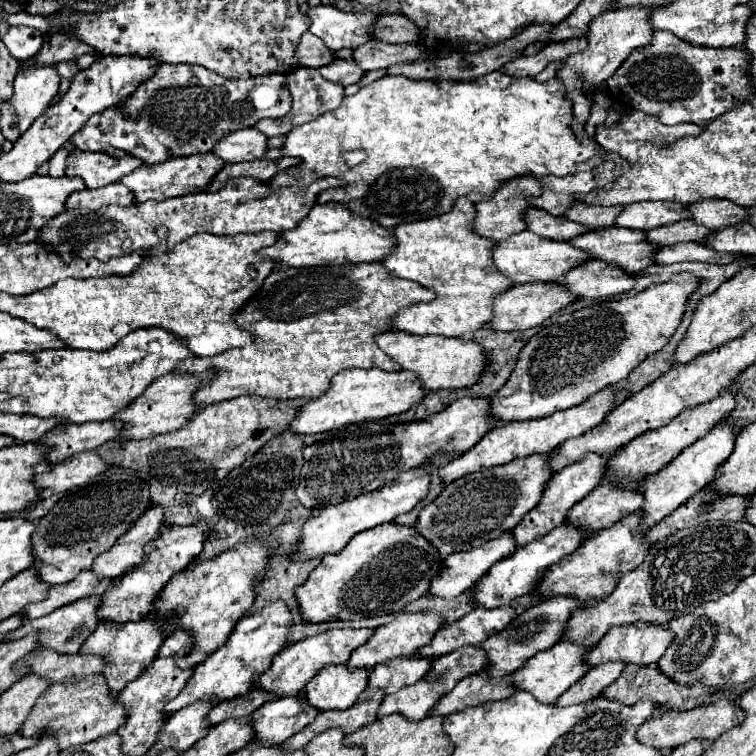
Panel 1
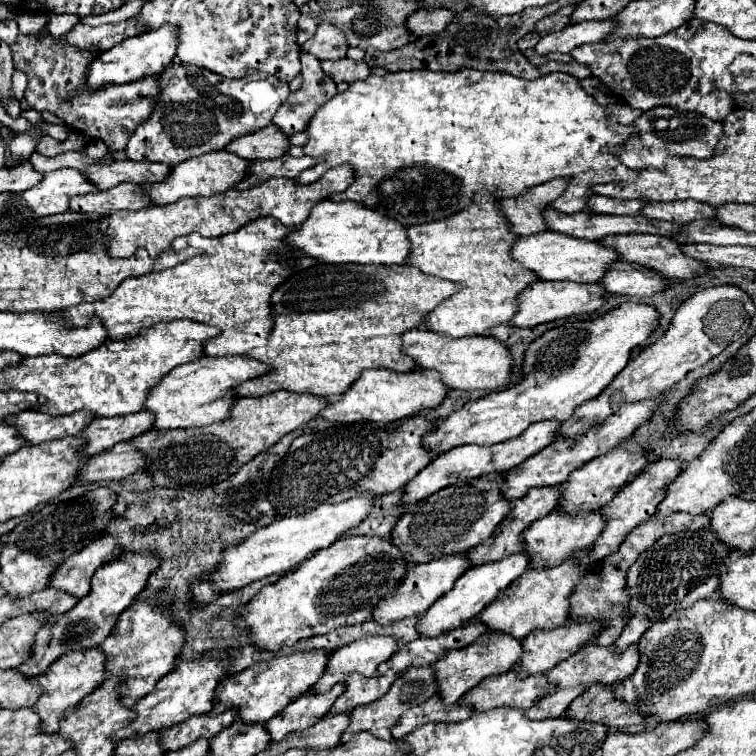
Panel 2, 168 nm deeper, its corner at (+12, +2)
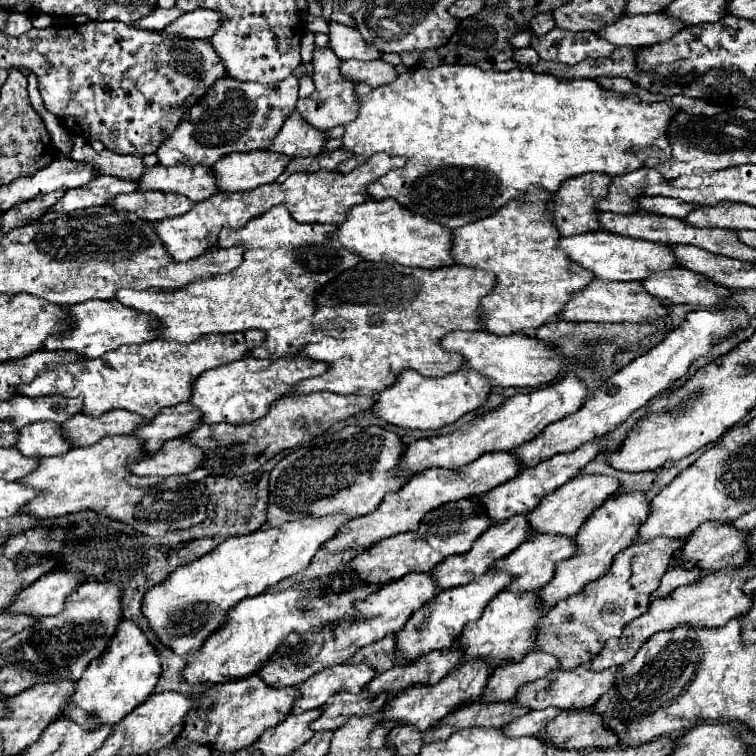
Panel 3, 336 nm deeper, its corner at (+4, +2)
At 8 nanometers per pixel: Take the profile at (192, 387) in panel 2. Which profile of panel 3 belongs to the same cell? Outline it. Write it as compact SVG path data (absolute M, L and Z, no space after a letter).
M246 356L236 362L202 372L192 382L192 396L188 402L202 412L200 422L204 424L214 424L214 422L246 424L262 418L274 400L290 394L294 382L318 376L324 372L324 368L326 368L324 364L314 360L302 360L300 356L278 358L278 360L258 360Z

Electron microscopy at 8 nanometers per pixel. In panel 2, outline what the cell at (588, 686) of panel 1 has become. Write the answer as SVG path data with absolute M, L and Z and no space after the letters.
M576 686L576 688L568 688L568 690L558 690L552 696L548 694L542 700L538 700L532 708L528 708L524 712L524 716L528 716L530 720L546 720L546 718L562 716L566 712L566 708L570 706L570 702L582 692L584 692L584 688Z

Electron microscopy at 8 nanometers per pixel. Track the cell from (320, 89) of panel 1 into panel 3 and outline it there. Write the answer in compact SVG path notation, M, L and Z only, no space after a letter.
M316 48L312 54L312 66L314 66L314 86L316 92L308 98L300 98L296 102L296 112L316 130L328 132L334 126L342 126L348 120L356 118L356 96L354 96L354 82L348 82L340 76L340 60L332 56L330 48Z

